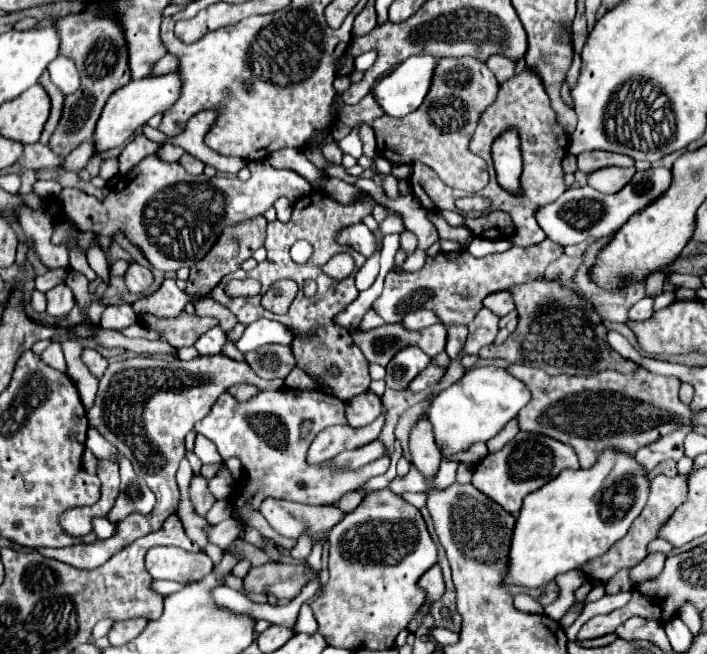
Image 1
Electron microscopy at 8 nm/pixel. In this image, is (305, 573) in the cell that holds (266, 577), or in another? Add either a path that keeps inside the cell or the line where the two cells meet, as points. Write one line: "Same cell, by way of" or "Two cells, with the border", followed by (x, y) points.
Same cell, by way of (285, 570)

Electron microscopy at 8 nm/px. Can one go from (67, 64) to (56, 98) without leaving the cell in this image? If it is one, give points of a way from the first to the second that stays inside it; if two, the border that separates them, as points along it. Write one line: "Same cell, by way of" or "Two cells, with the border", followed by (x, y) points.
Two cells, with the border (47, 69), (50, 73), (50, 80), (61, 90), (61, 93), (64, 94), (64, 96)

